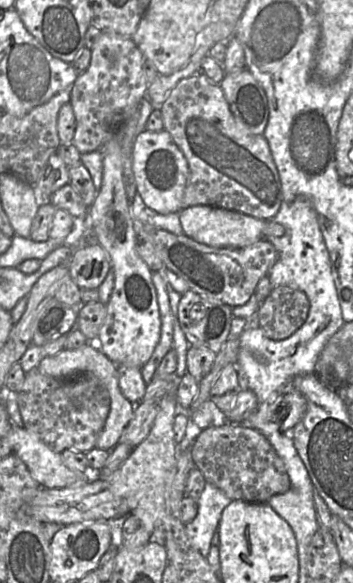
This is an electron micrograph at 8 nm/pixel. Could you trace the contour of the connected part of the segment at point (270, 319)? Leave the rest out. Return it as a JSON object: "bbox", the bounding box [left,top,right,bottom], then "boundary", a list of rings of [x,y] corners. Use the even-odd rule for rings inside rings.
{"bbox":[255,285,310,340],"boundary":[[[280,285],[260,304],[255,324],[267,337],[283,340],[290,337],[306,321],[310,303],[304,292]]]}

